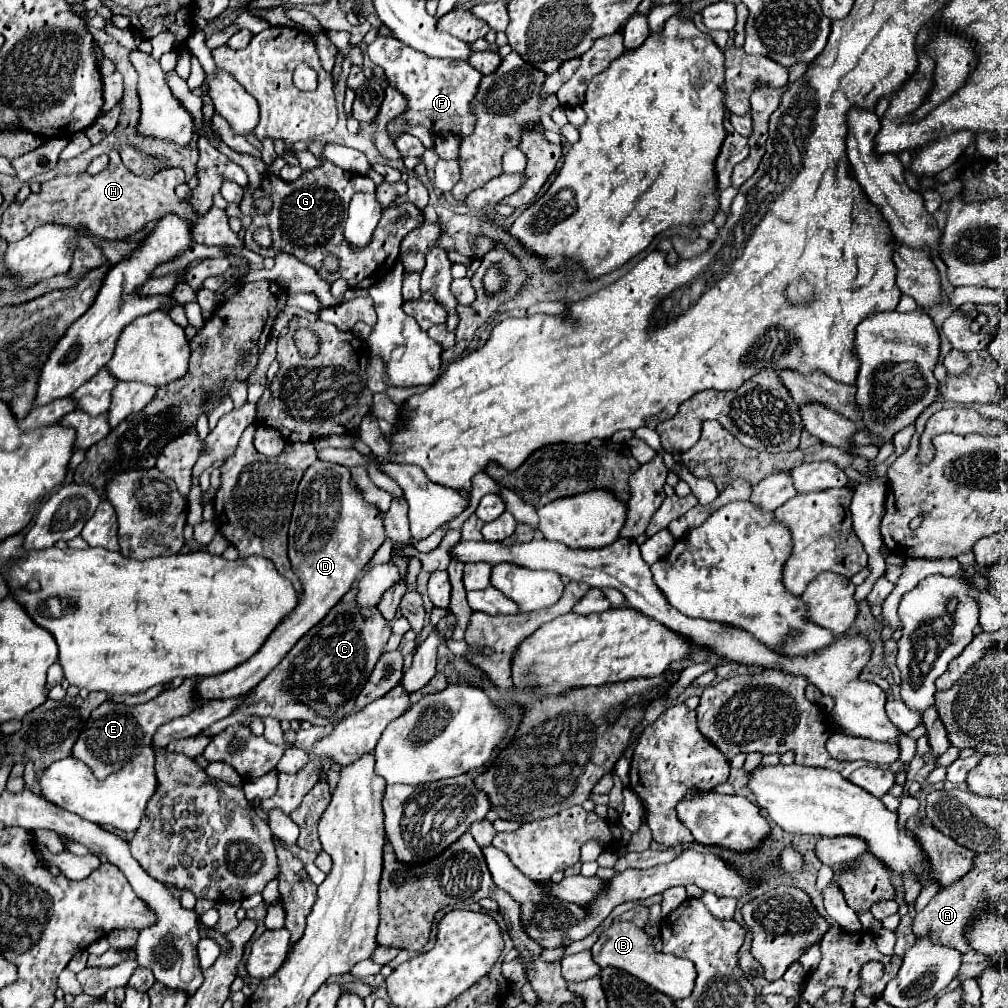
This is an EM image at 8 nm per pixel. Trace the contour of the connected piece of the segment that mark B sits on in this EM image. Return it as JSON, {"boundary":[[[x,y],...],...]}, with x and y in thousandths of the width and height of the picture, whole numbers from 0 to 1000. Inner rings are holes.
{"boundary":[[[608,915],[604,919],[604,923],[600,923],[594,929],[594,933],[588,937],[586,944],[588,944],[588,952],[596,960],[600,960],[600,958],[616,960],[616,962],[632,968],[634,972],[642,974],[646,980],[662,986],[666,992],[682,990],[688,984],[689,968],[691,968],[689,958],[682,950],[672,950],[672,948],[648,942],[648,933],[636,921],[632,921],[628,915]]]}

